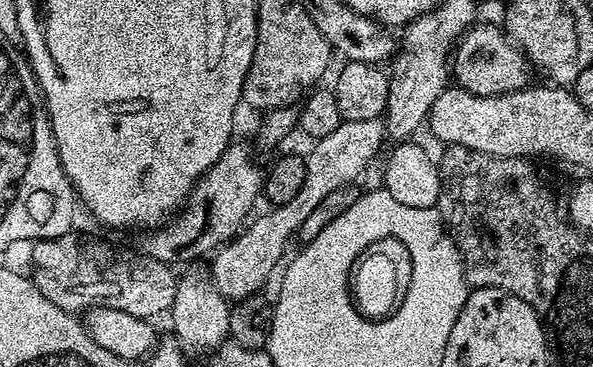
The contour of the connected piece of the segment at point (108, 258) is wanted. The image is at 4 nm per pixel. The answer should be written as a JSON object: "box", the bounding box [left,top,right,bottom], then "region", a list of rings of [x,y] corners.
{"box":[31,234,178,318],"region":[[[65,234],[56,240],[38,240],[31,248],[32,283],[50,302],[54,302],[54,306],[65,312],[76,314],[79,308],[109,308],[153,318],[159,312],[167,313],[174,302],[178,276],[168,272],[163,259],[136,250],[123,252],[104,240],[79,240],[76,234]]]}

